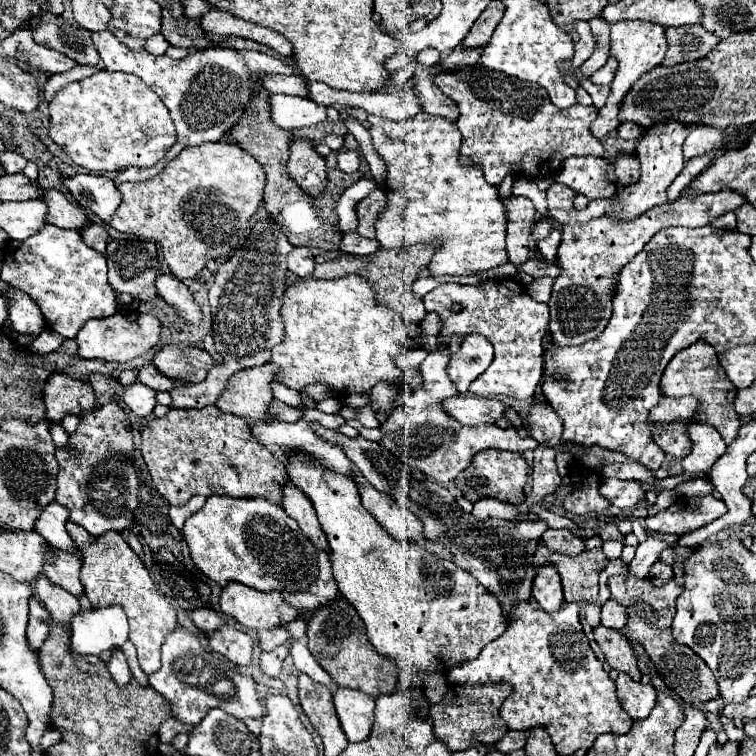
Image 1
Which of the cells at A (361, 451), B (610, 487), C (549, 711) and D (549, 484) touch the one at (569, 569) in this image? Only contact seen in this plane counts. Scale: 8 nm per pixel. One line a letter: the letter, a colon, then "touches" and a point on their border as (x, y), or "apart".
A: touches (532, 558)
B: apart
C: touches (572, 602)
D: apart

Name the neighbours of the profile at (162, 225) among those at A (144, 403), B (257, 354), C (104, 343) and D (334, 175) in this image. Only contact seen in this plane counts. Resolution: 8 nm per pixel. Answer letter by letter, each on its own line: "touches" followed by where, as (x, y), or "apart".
A: apart
B: touches (234, 252)
C: apart
D: touches (259, 164)

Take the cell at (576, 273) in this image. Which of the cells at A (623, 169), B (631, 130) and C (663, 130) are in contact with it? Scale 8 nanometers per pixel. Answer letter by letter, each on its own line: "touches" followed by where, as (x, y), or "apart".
A: apart
B: apart
C: touches (635, 217)

